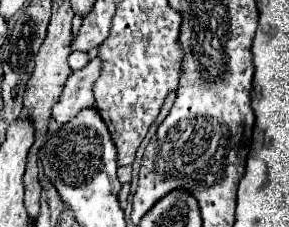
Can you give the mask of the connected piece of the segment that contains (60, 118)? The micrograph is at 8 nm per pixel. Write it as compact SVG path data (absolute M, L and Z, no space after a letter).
M93 59L85 69L73 71L69 83L63 89L61 101L53 107L53 119L59 125L69 123L79 111L93 107L93 85L101 73L101 59Z

